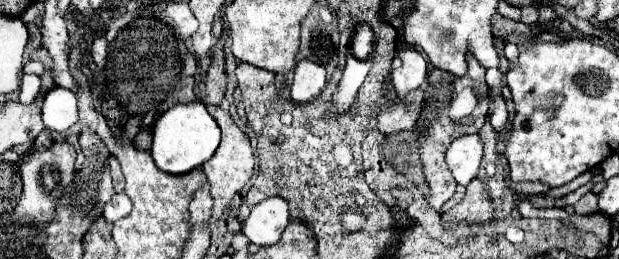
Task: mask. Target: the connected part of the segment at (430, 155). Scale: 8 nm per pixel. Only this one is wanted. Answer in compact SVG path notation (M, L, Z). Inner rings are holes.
M469 56L467 60L467 74L463 78L453 76L451 72L445 72L441 68L431 68L427 76L427 90L423 98L423 110L415 124L415 136L417 136L417 148L423 164L423 174L429 184L429 206L435 210L441 210L441 206L453 196L457 182L453 180L453 174L449 172L445 164L445 152L449 144L457 136L467 136L479 132L479 128L485 122L487 116L487 104L489 104L489 86L485 82L485 68Z

